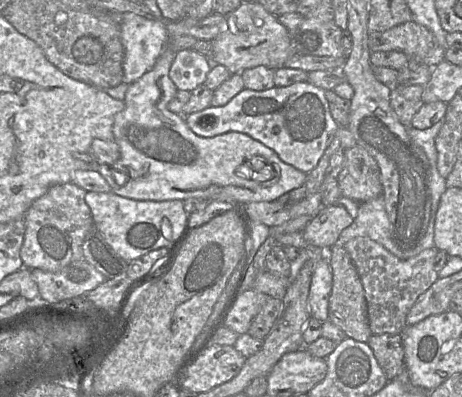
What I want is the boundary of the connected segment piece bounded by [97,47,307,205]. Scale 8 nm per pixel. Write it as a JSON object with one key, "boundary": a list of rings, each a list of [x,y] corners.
{"boundary":[[[167,47],[167,49],[155,63],[154,67],[150,71],[146,72],[141,78],[129,85],[129,88],[124,98],[125,107],[122,111],[116,114],[113,124],[113,134],[115,141],[120,149],[120,157],[114,163],[102,164],[97,169],[97,171],[105,178],[105,180],[110,185],[112,192],[119,196],[134,200],[164,201],[174,199],[184,200],[187,198],[198,198],[201,200],[220,200],[225,202],[233,202],[232,205],[235,205],[257,201],[276,201],[283,194],[304,185],[307,179],[307,174],[305,172],[302,172],[294,166],[285,163],[280,159],[280,157],[274,150],[267,147],[260,141],[253,139],[248,134],[237,131],[230,131],[220,135],[216,135],[214,137],[200,137],[192,132],[192,130],[187,125],[185,121],[185,116],[187,115],[178,115],[168,109],[168,103],[173,99],[178,91],[178,88],[169,77],[169,70],[175,59],[176,53],[177,52],[174,51],[171,47]]]}

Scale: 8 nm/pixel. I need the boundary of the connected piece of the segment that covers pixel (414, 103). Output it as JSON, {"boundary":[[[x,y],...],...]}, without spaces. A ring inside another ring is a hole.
{"boundary":[[[398,85],[389,87],[391,87],[390,105],[392,109],[403,125],[412,126],[411,120],[413,116],[424,104],[422,99],[424,86]]]}

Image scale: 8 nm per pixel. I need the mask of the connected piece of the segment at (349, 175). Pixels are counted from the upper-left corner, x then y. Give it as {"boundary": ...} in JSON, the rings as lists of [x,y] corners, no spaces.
{"boundary":[[[361,146],[344,150],[344,165],[337,180],[342,196],[363,203],[383,195],[381,172],[376,160]]]}

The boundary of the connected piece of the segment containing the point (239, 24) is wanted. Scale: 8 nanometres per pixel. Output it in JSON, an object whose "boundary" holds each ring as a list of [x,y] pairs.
{"boundary":[[[257,1],[241,2],[237,9],[225,15],[225,20],[225,30],[211,41],[211,58],[218,64],[225,66],[231,74],[240,74],[246,69],[260,65],[277,70],[285,67],[285,62],[295,54],[291,43],[290,31],[278,21],[277,16],[269,13]]]}

